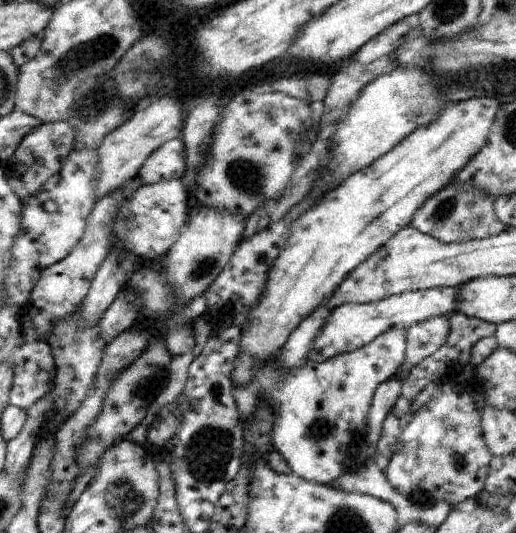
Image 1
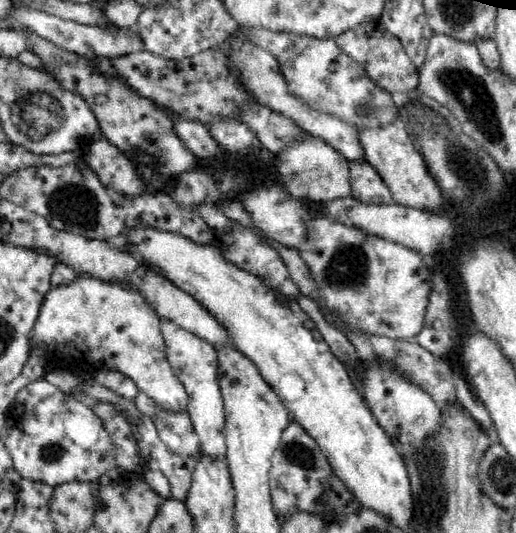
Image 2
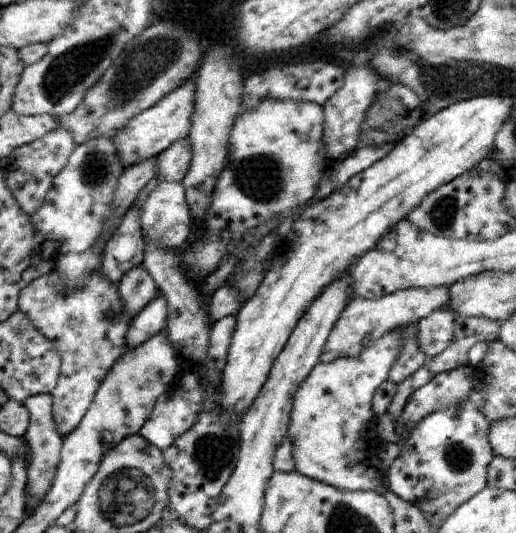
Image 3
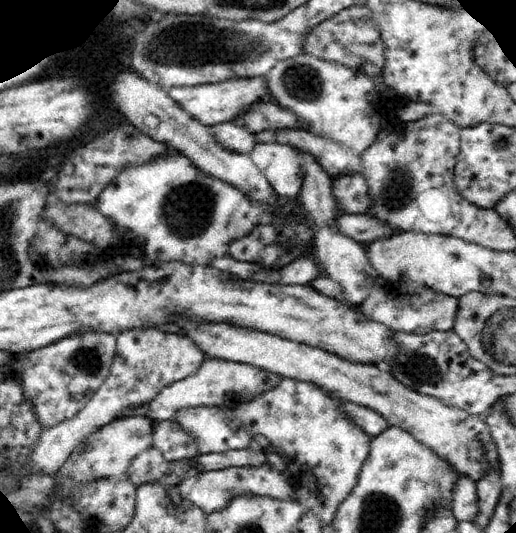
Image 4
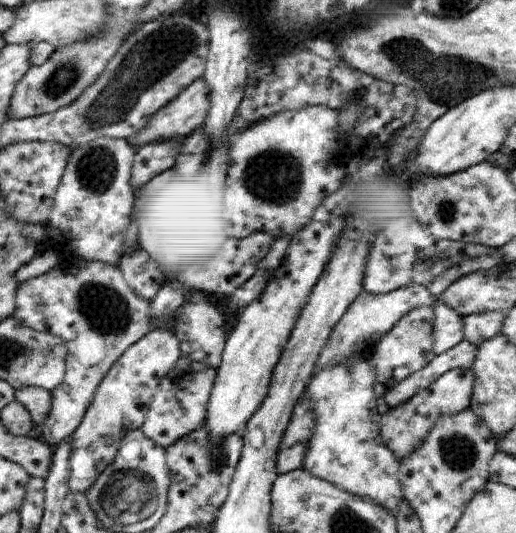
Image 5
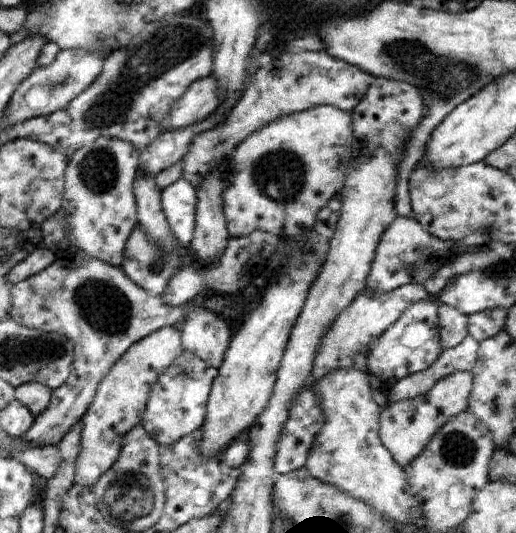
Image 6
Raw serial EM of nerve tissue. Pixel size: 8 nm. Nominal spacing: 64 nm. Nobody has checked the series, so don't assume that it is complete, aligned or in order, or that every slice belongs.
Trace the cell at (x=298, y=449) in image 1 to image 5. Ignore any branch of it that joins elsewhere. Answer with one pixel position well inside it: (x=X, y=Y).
(x=346, y=448)

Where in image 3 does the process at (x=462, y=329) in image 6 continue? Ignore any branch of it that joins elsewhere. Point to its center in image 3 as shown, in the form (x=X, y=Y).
(x=436, y=332)

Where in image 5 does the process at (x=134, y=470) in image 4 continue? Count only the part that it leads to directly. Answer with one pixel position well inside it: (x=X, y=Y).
(x=479, y=327)

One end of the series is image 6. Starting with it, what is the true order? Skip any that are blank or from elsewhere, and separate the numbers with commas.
6, 5, 4, 3, 2, 1

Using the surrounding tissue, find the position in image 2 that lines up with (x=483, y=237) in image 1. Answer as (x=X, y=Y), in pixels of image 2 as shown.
(x=271, y=493)

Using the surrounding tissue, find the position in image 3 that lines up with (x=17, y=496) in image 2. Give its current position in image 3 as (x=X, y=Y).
(x=504, y=490)

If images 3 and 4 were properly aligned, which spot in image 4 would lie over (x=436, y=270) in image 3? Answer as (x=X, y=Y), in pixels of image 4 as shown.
(x=134, y=395)

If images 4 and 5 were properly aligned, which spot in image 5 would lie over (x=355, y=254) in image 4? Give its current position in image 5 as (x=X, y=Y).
(x=180, y=327)

